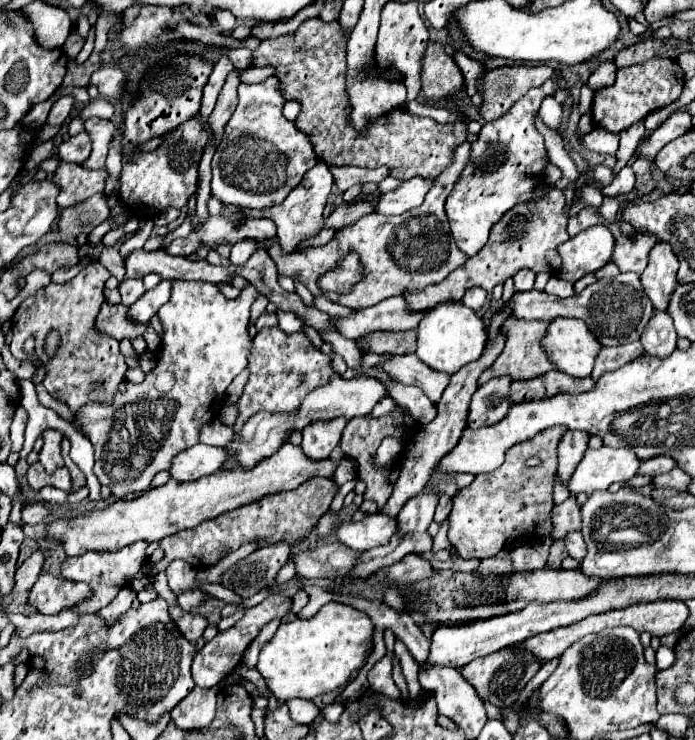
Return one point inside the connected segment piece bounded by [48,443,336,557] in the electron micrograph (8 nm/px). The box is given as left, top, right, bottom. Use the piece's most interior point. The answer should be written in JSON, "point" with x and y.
{"point":[161,512]}

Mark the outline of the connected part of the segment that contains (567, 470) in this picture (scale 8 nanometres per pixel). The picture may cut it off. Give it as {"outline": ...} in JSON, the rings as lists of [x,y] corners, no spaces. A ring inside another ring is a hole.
{"outline":[[[566,431],[562,435],[558,445],[558,475],[564,485],[568,485],[568,479],[572,477],[576,463],[580,463],[580,457],[588,447],[588,437],[590,435],[584,431]]]}

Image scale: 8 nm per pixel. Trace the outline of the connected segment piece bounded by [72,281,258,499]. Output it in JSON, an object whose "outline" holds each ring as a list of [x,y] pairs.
{"outline":[[[172,281],[172,297],[158,309],[158,319],[164,329],[164,339],[156,355],[156,365],[144,375],[142,383],[124,381],[108,403],[86,403],[74,411],[72,425],[94,445],[94,475],[102,485],[108,485],[116,499],[130,493],[142,493],[150,487],[156,473],[166,471],[172,457],[198,443],[202,425],[218,417],[224,407],[226,387],[248,365],[252,337],[246,331],[250,321],[250,305],[258,291],[254,285],[242,289],[238,299],[226,299],[216,285],[206,281]]]}

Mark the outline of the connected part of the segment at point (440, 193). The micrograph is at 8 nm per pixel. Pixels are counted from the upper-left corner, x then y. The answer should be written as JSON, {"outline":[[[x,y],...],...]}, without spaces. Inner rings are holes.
{"outline":[[[468,141],[460,143],[454,149],[452,163],[434,179],[434,185],[428,191],[424,203],[416,209],[410,209],[402,215],[390,215],[390,217],[380,215],[380,213],[364,215],[358,221],[338,229],[332,241],[322,247],[310,247],[310,249],[294,251],[294,253],[284,253],[280,247],[272,247],[270,257],[276,263],[278,275],[286,275],[286,277],[298,275],[312,295],[324,293],[330,301],[356,309],[356,311],[364,307],[372,307],[388,297],[402,295],[406,289],[424,289],[428,285],[440,283],[442,279],[448,277],[448,273],[452,273],[456,267],[460,267],[468,259],[456,247],[452,233],[450,233],[448,217],[444,213],[446,197],[450,195],[460,175],[460,169],[464,169],[464,163],[468,161],[468,151],[470,151]],[[352,251],[360,253],[362,257],[362,281],[352,285],[348,293],[322,291],[318,287],[320,275],[336,269],[340,259],[344,259],[344,255]]]}

